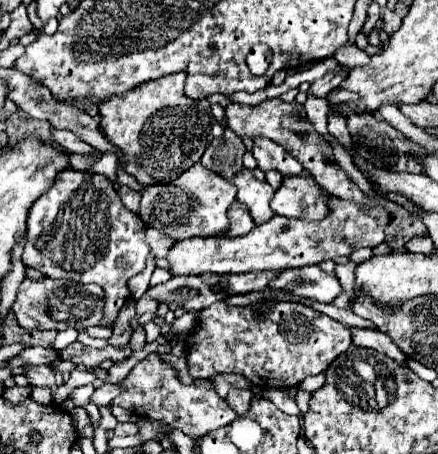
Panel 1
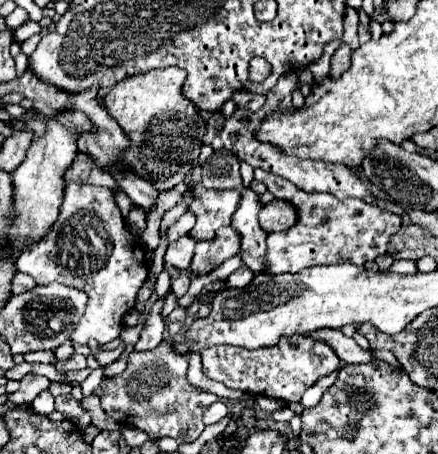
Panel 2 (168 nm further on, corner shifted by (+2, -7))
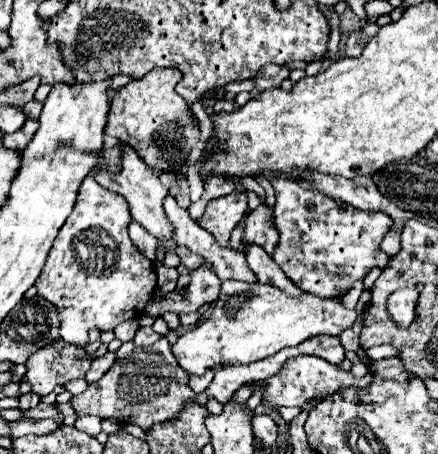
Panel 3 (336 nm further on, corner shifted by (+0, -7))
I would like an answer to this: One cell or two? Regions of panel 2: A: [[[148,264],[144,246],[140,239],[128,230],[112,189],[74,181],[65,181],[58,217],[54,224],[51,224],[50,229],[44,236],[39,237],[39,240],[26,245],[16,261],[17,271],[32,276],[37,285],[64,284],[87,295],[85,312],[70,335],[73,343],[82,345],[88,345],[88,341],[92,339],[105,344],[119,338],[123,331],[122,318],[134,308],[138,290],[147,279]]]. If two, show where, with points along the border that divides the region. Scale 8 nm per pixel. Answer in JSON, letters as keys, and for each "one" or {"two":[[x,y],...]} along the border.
{"A":"one"}

